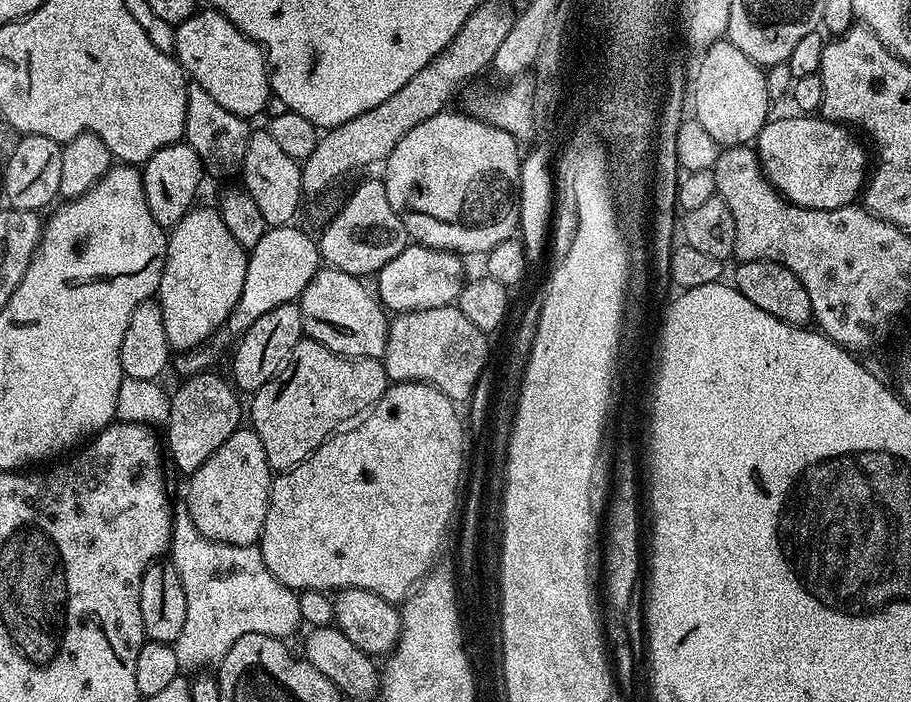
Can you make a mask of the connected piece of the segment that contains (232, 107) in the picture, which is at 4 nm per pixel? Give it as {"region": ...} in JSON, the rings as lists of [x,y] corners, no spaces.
{"region":[[[205,7],[198,10],[186,22],[175,25],[176,29],[176,51],[174,53],[180,61],[180,67],[184,69],[189,81],[196,83],[214,98],[214,102],[219,102],[230,114],[238,114],[245,118],[253,118],[259,112],[263,113],[268,106],[270,89],[268,87],[268,66],[264,58],[264,49],[249,38],[234,22],[230,22],[226,17],[217,12],[215,8]]]}

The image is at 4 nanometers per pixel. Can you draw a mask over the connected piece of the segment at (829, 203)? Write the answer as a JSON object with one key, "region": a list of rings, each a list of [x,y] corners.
{"region":[[[791,114],[781,120],[769,119],[755,138],[756,157],[760,159],[760,168],[773,188],[792,204],[814,210],[838,210],[848,204],[856,204],[866,183],[866,168],[856,160],[856,144],[844,140],[840,144],[841,125],[835,120],[826,120],[819,114]]]}

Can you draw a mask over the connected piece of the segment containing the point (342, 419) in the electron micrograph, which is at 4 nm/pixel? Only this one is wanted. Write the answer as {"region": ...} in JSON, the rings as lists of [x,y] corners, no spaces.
{"region":[[[301,338],[288,356],[287,372],[288,377],[277,392],[275,383],[264,384],[256,389],[251,397],[253,400],[250,424],[266,450],[268,467],[273,470],[287,470],[293,468],[295,464],[301,464],[318,445],[323,444],[337,430],[343,429],[349,423],[347,420],[351,416],[359,417],[365,410],[371,409],[390,386],[386,370],[379,359],[340,356],[337,352],[332,352],[326,346],[319,344],[317,340],[307,338]]]}

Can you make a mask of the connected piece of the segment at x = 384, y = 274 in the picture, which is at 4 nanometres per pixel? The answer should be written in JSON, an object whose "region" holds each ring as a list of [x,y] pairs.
{"region":[[[409,243],[402,250],[402,254],[398,254],[398,258],[390,258],[390,262],[386,262],[386,266],[382,266],[382,270],[376,273],[375,295],[381,305],[392,314],[417,312],[452,304],[466,283],[464,264],[460,260],[463,259],[457,253],[427,248],[425,244]]]}

